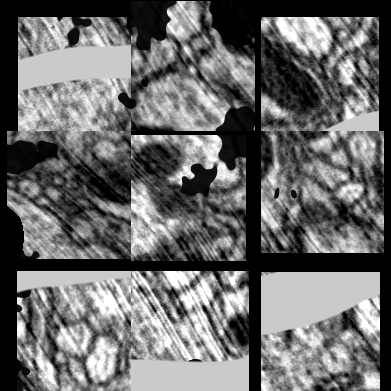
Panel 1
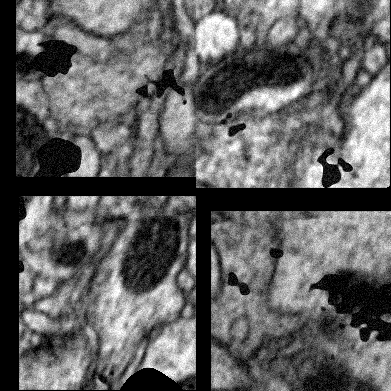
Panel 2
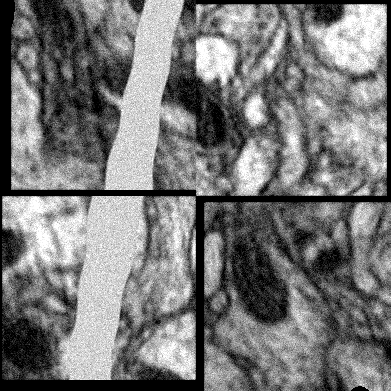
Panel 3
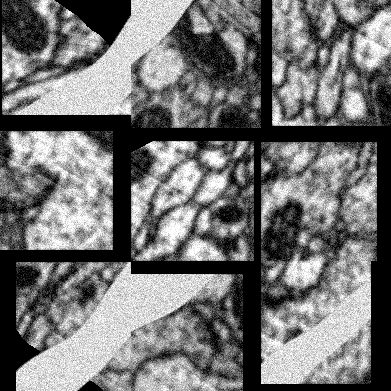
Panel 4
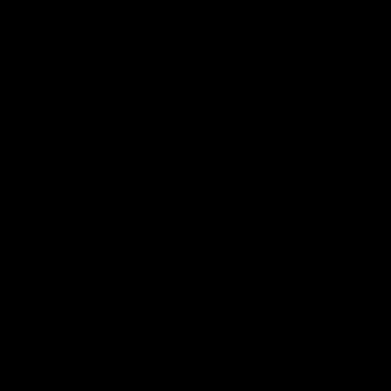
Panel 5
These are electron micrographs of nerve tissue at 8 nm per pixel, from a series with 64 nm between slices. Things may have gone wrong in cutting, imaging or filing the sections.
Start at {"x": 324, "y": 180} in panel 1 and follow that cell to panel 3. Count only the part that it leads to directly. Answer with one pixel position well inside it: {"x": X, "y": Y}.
{"x": 374, "y": 312}

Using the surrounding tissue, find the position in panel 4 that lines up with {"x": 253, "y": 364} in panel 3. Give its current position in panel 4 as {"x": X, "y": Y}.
{"x": 338, "y": 190}

